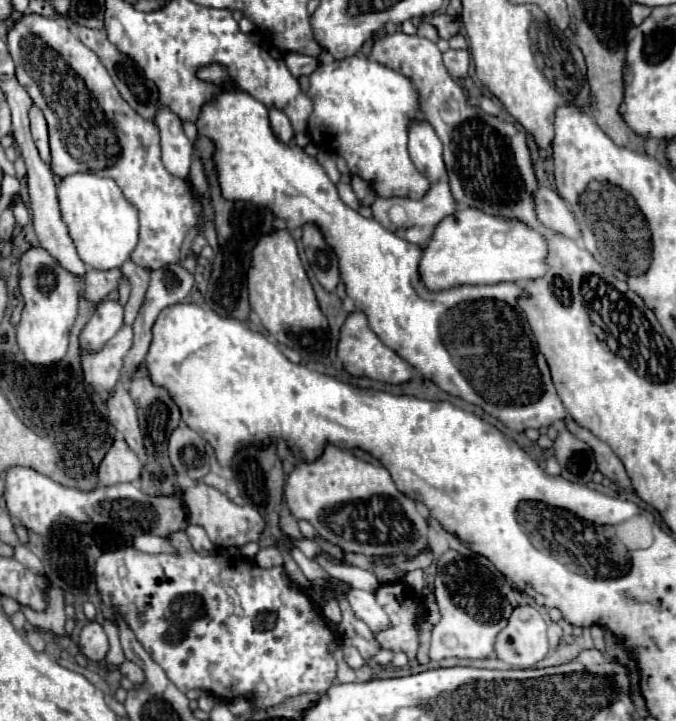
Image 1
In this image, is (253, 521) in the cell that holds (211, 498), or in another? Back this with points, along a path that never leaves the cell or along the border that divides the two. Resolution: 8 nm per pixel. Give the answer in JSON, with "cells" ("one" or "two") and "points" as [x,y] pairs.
{"cells":"one","points":[[225,505],[247,512]]}

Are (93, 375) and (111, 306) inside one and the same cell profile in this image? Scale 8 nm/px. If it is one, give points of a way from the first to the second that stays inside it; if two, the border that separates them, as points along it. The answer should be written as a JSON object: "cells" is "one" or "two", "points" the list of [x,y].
{"cells":"two","points":[[81,348],[99,351],[125,324]]}

